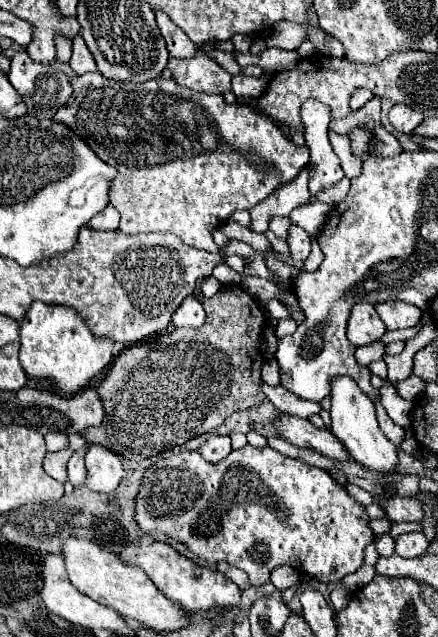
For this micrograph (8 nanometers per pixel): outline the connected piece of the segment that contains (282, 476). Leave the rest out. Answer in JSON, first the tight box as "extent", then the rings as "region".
{"extent":[136,445,374,585],"region":[[[246,445],[232,451],[220,463],[208,463],[198,451],[182,451],[170,459],[152,465],[136,497],[136,521],[144,533],[162,531],[184,543],[194,555],[208,563],[226,561],[250,577],[252,585],[266,585],[270,573],[280,565],[290,565],[322,583],[336,583],[344,575],[364,565],[364,549],[374,541],[364,507],[332,479],[324,469],[288,459],[278,451]]]}

